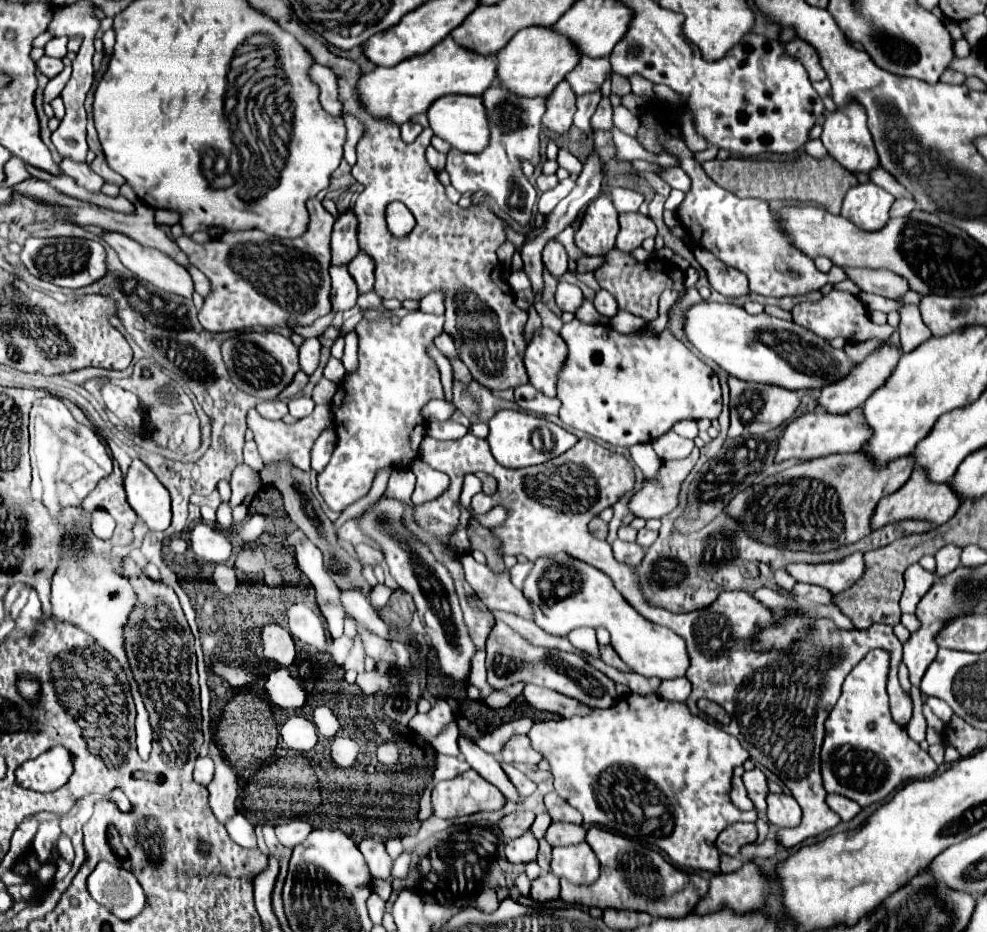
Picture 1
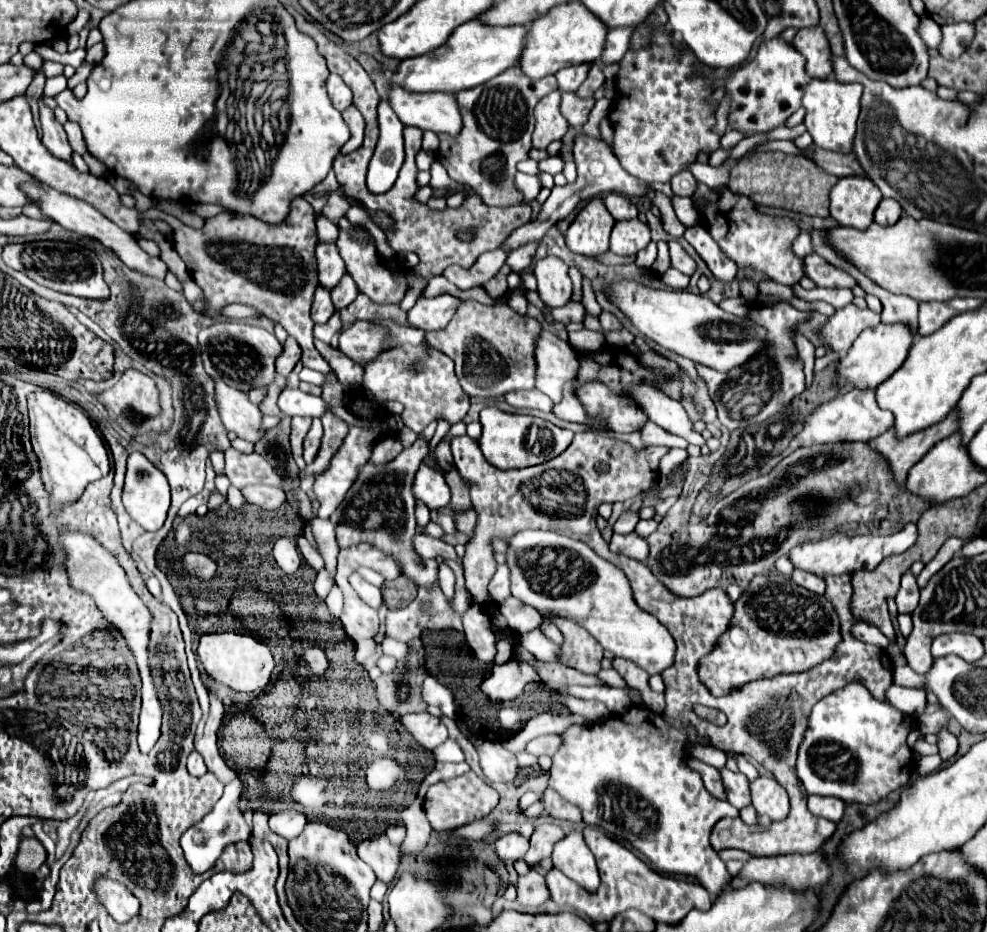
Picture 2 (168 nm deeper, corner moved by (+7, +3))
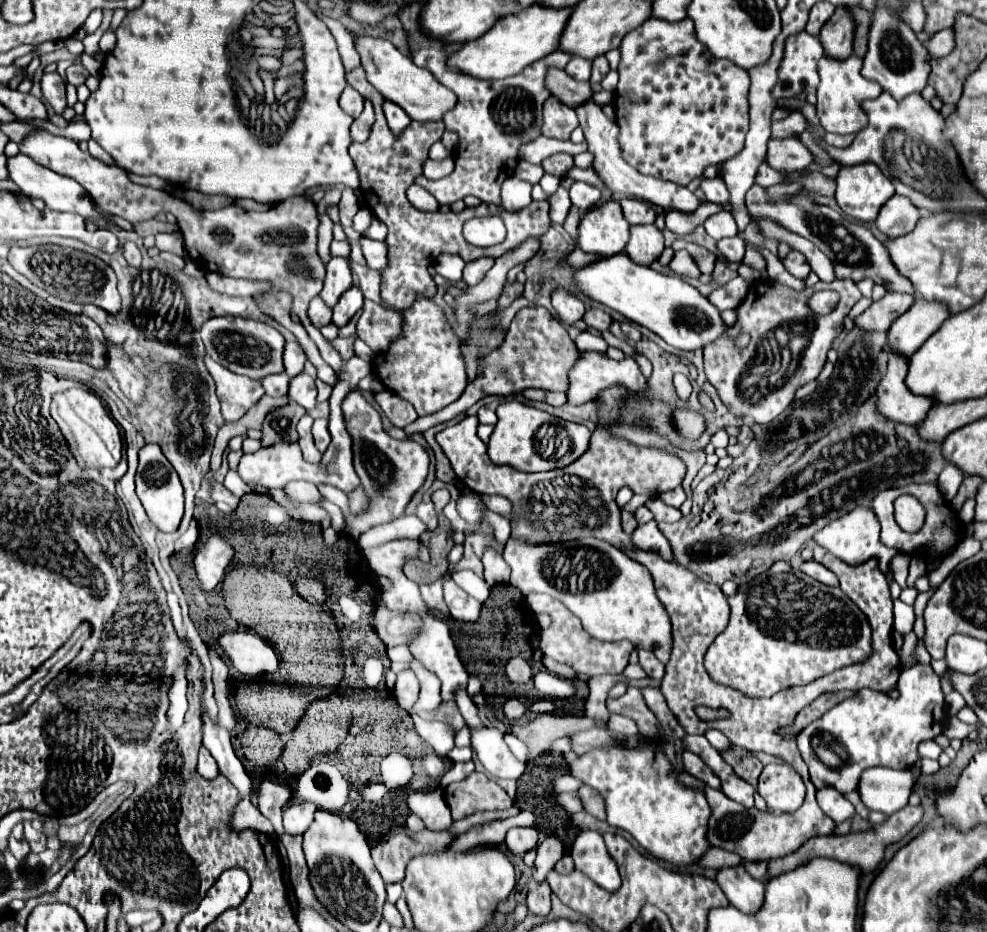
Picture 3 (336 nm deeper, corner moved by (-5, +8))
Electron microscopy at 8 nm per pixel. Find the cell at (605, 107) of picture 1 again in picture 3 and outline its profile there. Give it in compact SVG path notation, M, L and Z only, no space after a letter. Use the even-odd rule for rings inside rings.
M548 68L546 88L550 90L550 94L554 98L568 104L570 108L574 108L576 104L582 104L584 100L588 100L592 96L588 82L572 80L564 70L558 70L558 68Z

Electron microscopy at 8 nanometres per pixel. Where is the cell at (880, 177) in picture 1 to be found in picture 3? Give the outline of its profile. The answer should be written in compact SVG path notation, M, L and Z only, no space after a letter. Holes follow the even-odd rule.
M770 138L766 164L778 172L800 172L812 164L812 154L798 138Z

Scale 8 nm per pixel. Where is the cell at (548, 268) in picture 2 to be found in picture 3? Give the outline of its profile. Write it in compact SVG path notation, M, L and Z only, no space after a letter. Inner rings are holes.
M556 290L552 294L552 306L558 312L560 320L568 326L574 326L578 320L582 320L582 316L586 312L582 300L576 294L566 292L566 290Z

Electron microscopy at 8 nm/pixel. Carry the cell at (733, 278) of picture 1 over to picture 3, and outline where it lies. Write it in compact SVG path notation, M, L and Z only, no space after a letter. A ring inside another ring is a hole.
M740 236L722 238L722 240L718 240L718 250L722 252L722 256L726 260L742 262L742 258L744 258L744 240Z

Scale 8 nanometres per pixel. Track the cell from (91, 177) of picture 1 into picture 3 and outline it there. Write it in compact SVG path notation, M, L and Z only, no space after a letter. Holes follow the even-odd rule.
M44 72L40 86L42 86L42 94L48 100L48 104L58 114L62 114L62 110L66 108L66 84L64 84L62 76L58 72L50 72L50 74Z

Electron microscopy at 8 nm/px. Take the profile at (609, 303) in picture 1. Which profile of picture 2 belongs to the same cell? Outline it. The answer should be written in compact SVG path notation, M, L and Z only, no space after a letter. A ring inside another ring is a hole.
M602 311L600 313L600 323L602 323L602 329L604 331L610 331L610 329L620 329L620 321L616 319L616 315L612 315L610 311Z

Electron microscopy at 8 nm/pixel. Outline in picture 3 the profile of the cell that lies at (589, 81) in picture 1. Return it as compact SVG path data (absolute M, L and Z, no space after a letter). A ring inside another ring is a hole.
M574 56L568 64L566 64L566 72L568 76L572 76L574 80L590 80L590 66L592 62L586 60L586 58L580 58L580 56Z

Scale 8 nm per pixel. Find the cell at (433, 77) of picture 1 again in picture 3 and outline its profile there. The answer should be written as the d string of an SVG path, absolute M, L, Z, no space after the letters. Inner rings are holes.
M536 4L532 8L526 8L526 12L520 12L516 16L506 16L504 20L498 20L498 24L490 32L486 32L484 36L472 42L466 42L466 46L454 52L448 58L448 66L458 68L460 72L482 80L502 80L514 76L522 72L528 64L558 50L560 36L564 32L564 26L572 10L574 10L572 6L550 8L544 4Z

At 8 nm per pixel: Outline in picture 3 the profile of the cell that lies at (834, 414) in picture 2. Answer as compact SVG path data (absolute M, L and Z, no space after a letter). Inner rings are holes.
M888 352L888 372L876 388L878 392L876 406L880 408L880 414L888 420L904 424L920 424L928 416L936 400L928 396L918 396L908 390L908 386L904 384L908 364L910 364L908 356Z

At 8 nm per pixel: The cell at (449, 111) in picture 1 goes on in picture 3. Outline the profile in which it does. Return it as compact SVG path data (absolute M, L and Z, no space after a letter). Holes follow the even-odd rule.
M356 36L354 38L354 48L360 54L360 62L362 68L366 72L366 80L390 102L398 104L402 110L406 110L406 114L412 120L442 120L444 112L448 112L448 108L454 108L456 104L456 94L442 86L432 72L428 72L426 68L420 68L412 62L410 56L400 54L390 40L384 38L372 38L372 36Z

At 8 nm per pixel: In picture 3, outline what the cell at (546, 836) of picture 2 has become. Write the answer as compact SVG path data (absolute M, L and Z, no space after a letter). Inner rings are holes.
M550 836L538 846L538 856L534 862L534 874L532 874L532 884L540 884L546 880L548 872L554 868L554 864L562 858L564 846L558 838Z

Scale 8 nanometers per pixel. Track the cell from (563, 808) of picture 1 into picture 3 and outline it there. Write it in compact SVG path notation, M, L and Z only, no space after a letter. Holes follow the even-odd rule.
M582 786L580 796L582 796L582 802L584 802L584 810L588 810L598 820L606 820L606 804L604 804L604 798L602 798L600 792L596 792L590 786Z

